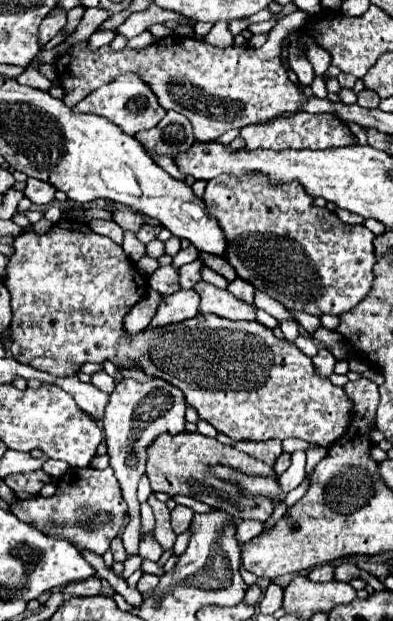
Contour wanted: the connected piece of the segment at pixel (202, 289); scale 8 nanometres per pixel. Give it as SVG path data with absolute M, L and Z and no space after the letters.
M199 281L193 287L199 297L201 297L201 307L199 313L215 313L219 317L225 319L245 319L245 321L255 321L255 307L247 305L245 301L239 301L237 297L233 297L227 289L219 289L213 287L205 281Z

